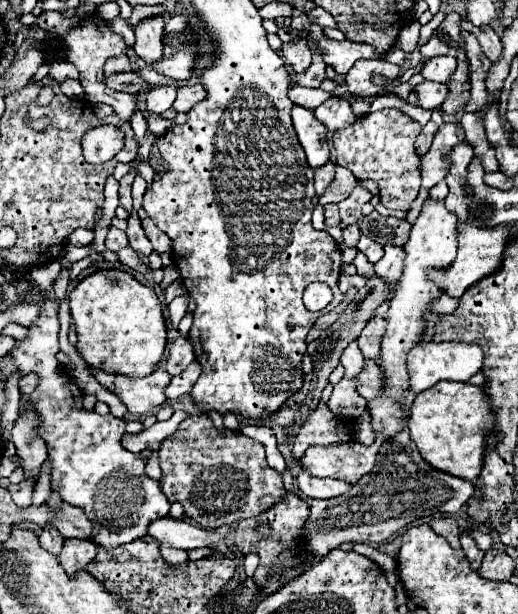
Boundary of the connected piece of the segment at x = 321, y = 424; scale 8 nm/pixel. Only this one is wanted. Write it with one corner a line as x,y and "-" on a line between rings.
324,402
308,416
304,426
300,428
300,434
294,440
292,456
294,460
300,460
308,446
332,446
332,444
344,444
350,442
350,436
338,436
340,418
334,416

